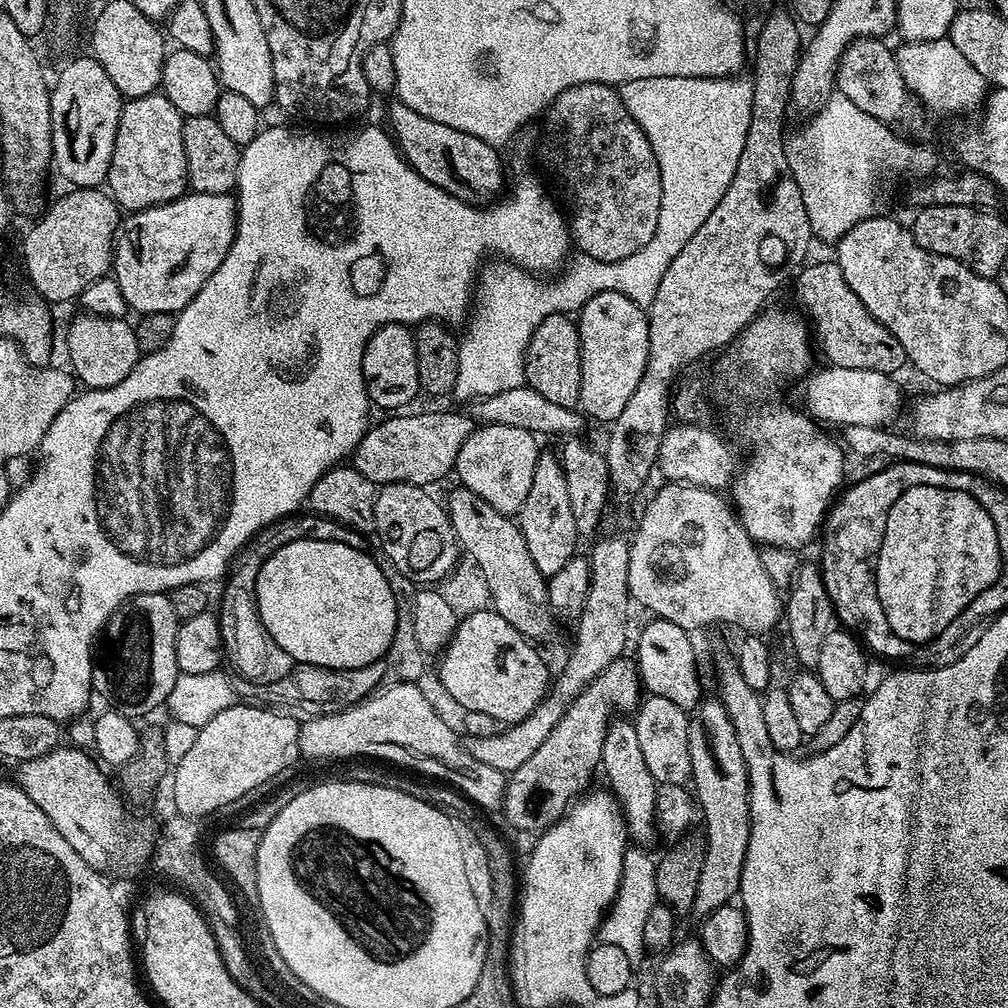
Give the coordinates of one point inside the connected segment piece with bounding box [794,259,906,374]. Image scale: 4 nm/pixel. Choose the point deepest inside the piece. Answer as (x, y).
(849, 335)

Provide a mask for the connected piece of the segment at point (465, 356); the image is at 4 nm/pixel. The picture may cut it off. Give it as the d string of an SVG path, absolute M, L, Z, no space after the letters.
M740 74L722 78L659 76L634 78L619 85L618 91L626 110L632 115L634 122L642 126L646 138L650 138L650 146L654 150L654 158L658 158L658 170L662 174L662 210L658 210L658 227L654 229L654 238L650 238L650 242L646 242L646 246L642 246L638 254L630 254L630 258L618 258L618 262L598 262L598 258L590 258L583 254L576 254L576 257L573 255L553 284L547 284L544 281L546 279L520 268L517 264L489 263L479 273L474 285L474 303L466 320L468 329L465 330L464 336L462 332L459 337L455 399L471 402L481 396L502 394L502 390L521 387L524 384L526 350L530 346L534 330L538 330L539 324L542 323L542 318L550 318L556 312L579 313L584 304L590 302L590 298L607 292L622 294L645 310L651 306L654 293L662 283L670 262L674 262L682 246L686 246L686 242L690 242L690 238L698 234L702 222L710 218L714 206L722 202L722 194L726 194L730 178L734 178L734 170L738 170L738 158L742 155L742 146L746 146L746 132L750 130L752 114L752 81L748 78L743 80L742 77Z

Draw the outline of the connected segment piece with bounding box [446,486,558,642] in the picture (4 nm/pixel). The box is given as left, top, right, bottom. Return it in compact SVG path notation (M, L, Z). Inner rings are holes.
M456 486L449 494L446 507L456 543L467 555L469 552L473 562L480 567L476 568L489 588L491 607L495 612L506 618L506 622L525 638L539 642L543 636L550 635L558 620L548 604L548 582L538 566L534 566L530 550L526 550L526 538L519 523L511 515L494 510L490 502L478 498L474 490L463 486Z

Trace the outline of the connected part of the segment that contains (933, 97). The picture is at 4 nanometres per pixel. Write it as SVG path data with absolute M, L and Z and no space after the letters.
M952 40L904 42L899 46L901 48L895 49L898 70L908 91L929 113L941 112L944 116L956 116L959 112L975 113L983 105L990 85L982 78L982 74L978 74L978 70L974 70L974 66L970 66L970 62L966 62L966 57Z

